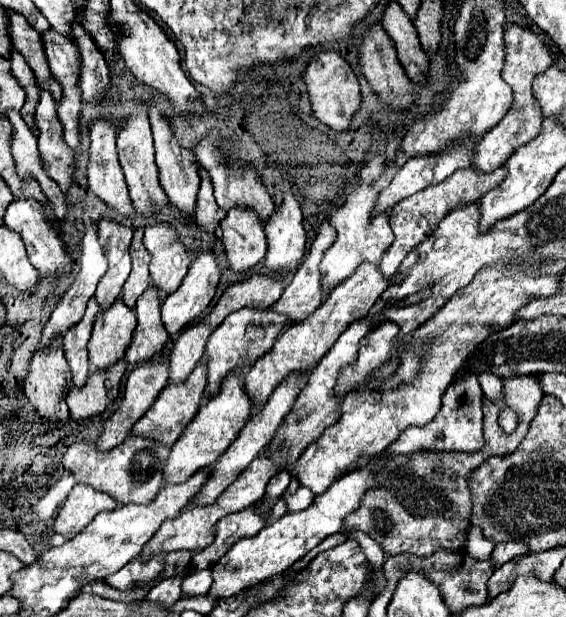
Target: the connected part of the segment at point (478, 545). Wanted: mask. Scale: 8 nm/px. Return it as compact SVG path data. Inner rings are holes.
M469 524L465 530L465 550L471 552L471 556L479 556L479 560L489 558L493 552L495 544L491 540L487 540L481 532L481 528Z

